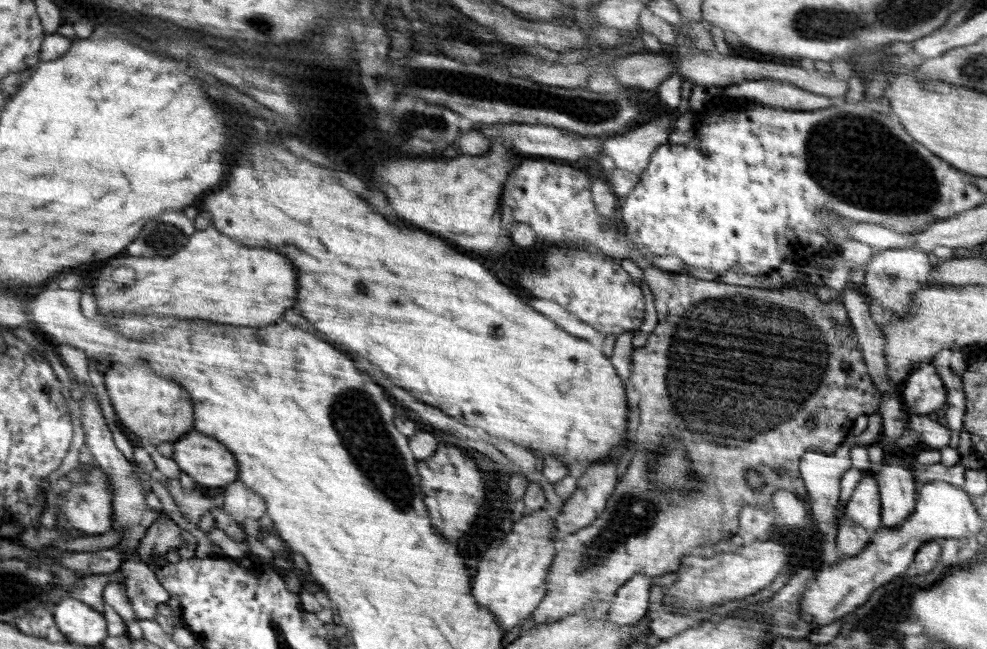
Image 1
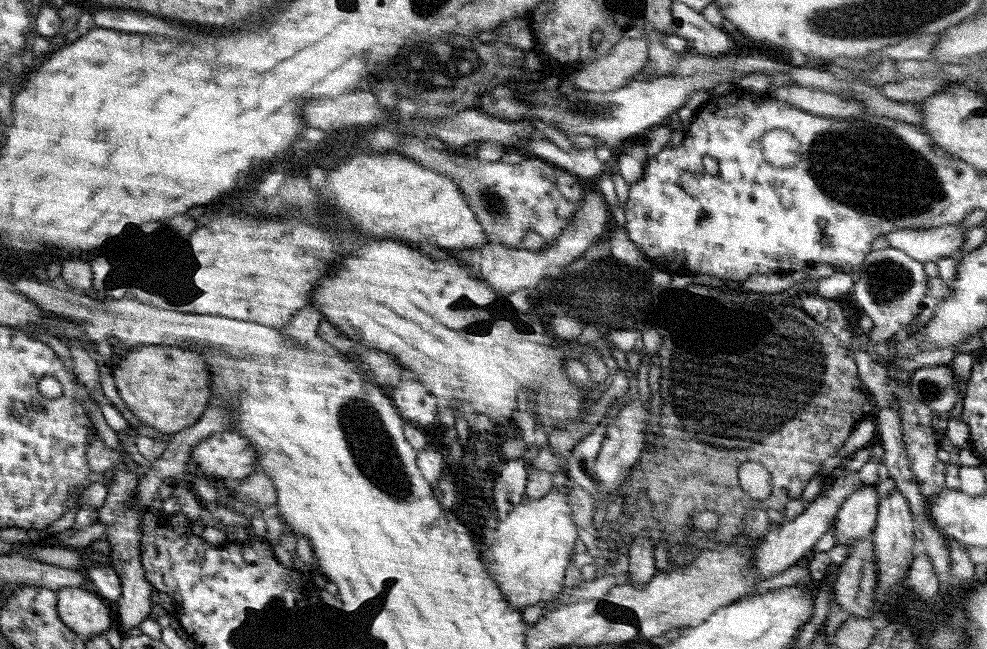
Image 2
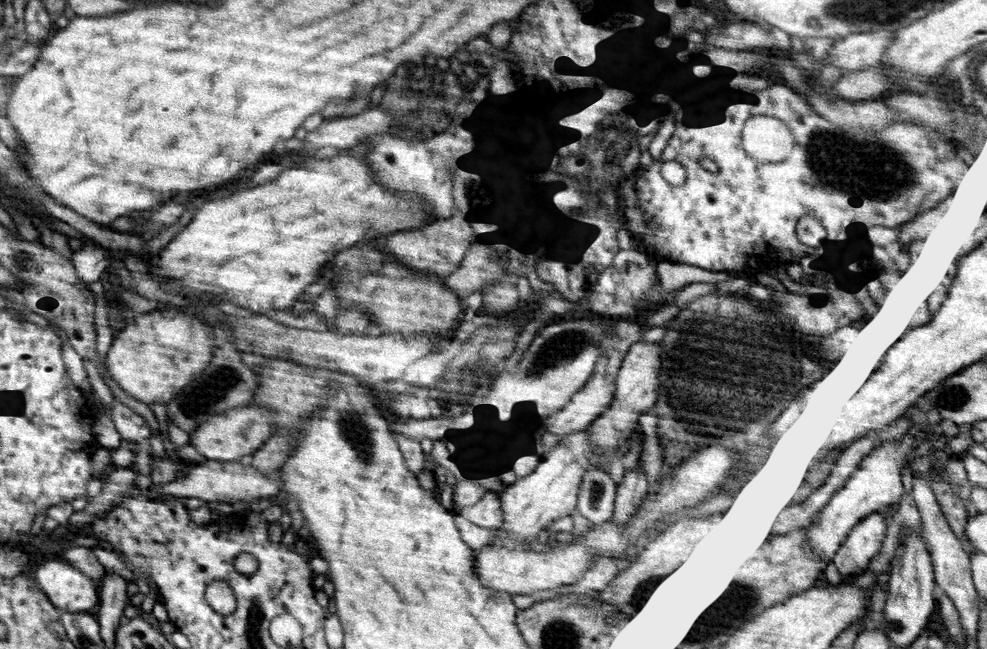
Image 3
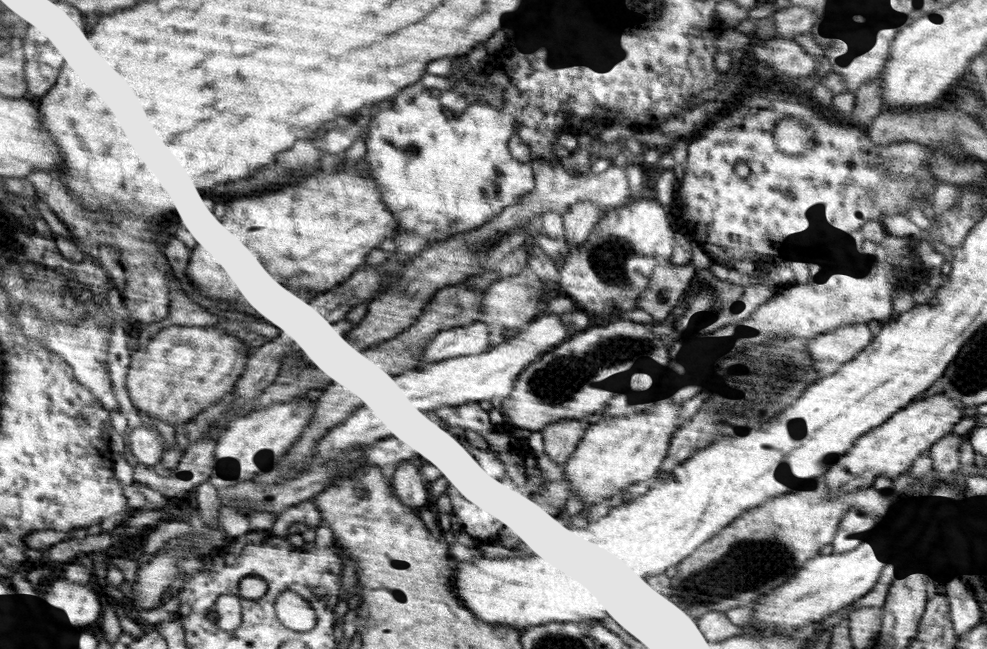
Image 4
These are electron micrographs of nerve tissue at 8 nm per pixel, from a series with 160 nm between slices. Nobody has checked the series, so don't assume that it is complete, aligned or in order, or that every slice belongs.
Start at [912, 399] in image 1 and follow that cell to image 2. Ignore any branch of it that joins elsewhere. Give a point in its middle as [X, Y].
[937, 387]

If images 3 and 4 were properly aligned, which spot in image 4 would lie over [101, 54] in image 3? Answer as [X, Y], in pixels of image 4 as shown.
[126, 55]

